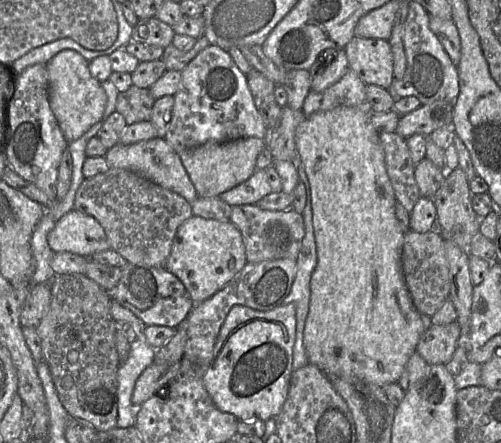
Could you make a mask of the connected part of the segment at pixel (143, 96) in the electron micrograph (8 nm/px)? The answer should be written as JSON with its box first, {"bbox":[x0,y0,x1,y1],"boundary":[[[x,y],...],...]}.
{"bbox":[116,84,155,125],"boundary":[[[132,84],[128,90],[118,93],[116,111],[124,117],[127,125],[151,121],[155,100],[149,88],[139,88]]]}

